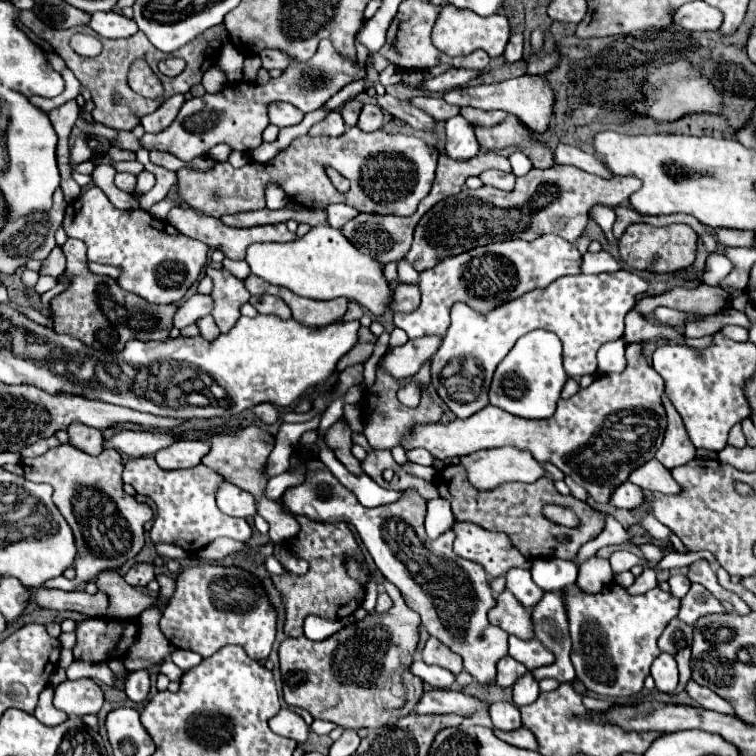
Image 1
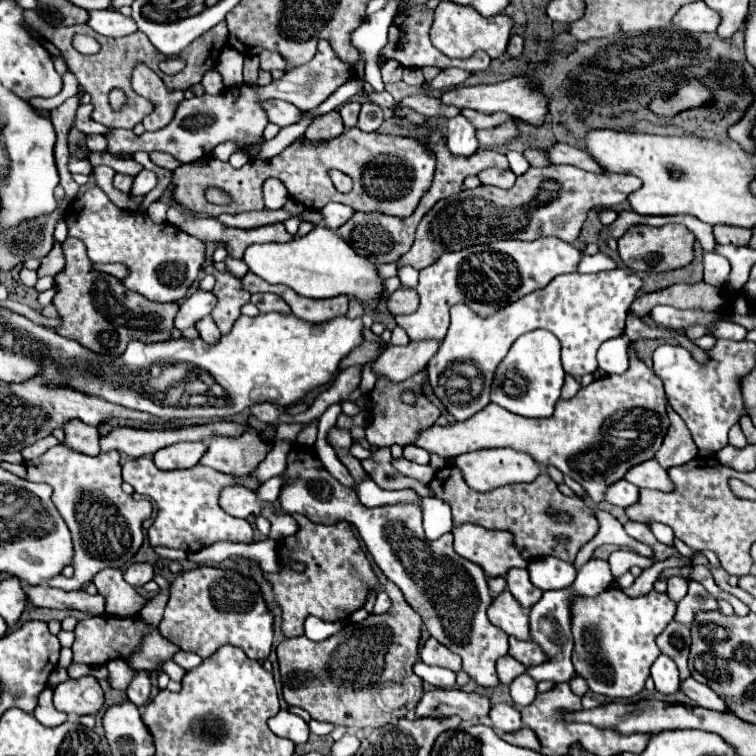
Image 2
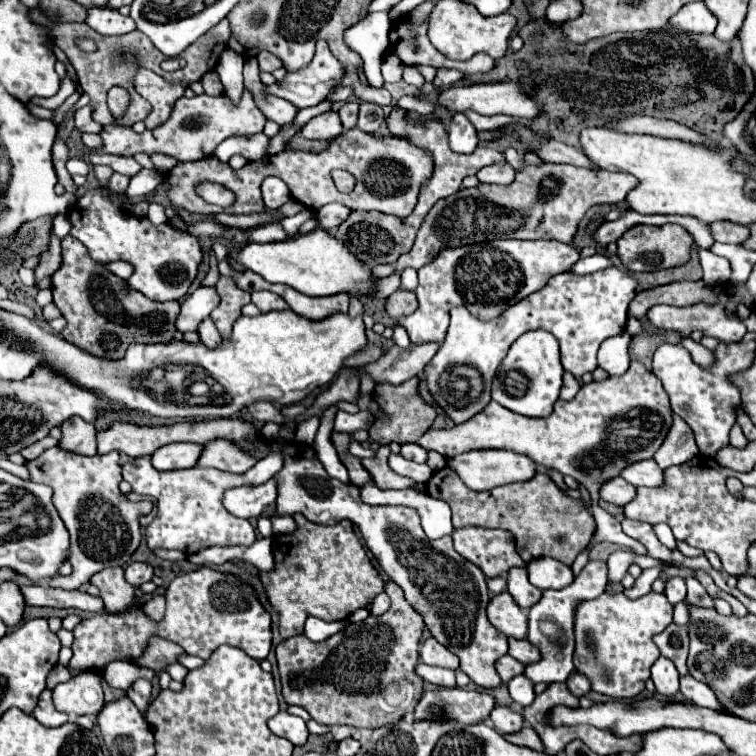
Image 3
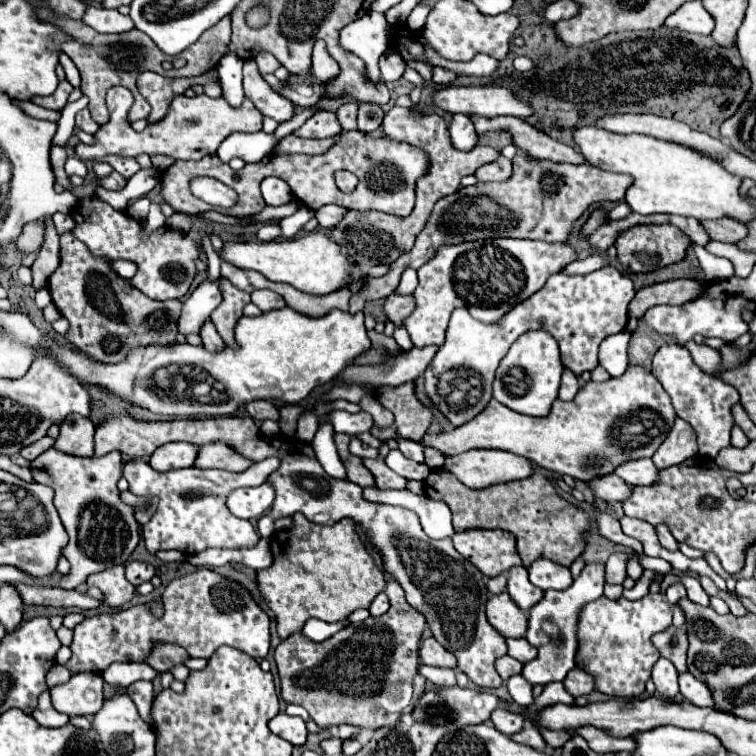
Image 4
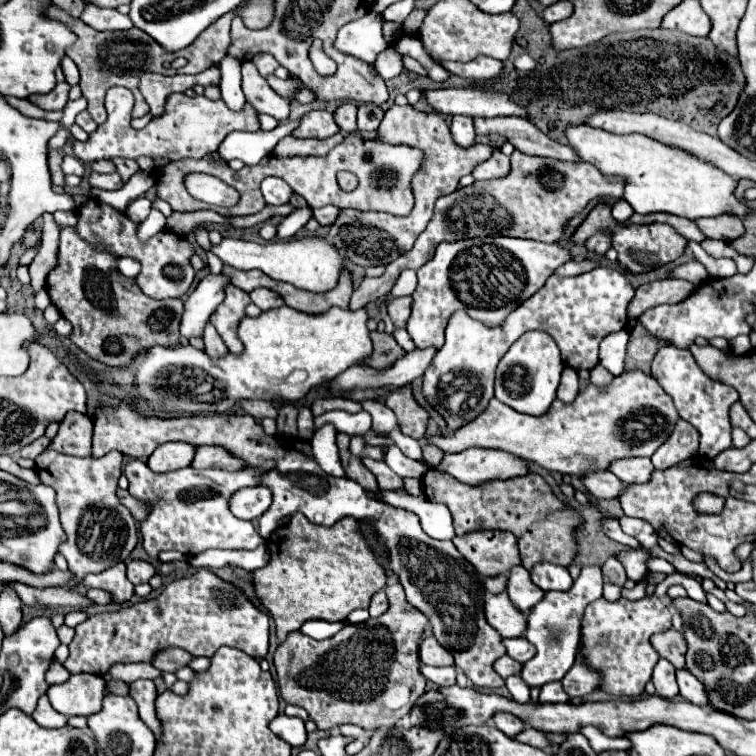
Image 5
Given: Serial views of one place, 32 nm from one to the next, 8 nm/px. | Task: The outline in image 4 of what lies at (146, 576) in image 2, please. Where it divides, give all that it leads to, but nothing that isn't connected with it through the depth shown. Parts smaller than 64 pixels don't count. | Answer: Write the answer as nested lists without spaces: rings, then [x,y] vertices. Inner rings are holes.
[[[128,562],[126,564],[126,578],[138,586],[142,582],[148,582],[152,576],[156,574],[156,568],[152,564],[146,564],[146,562]]]

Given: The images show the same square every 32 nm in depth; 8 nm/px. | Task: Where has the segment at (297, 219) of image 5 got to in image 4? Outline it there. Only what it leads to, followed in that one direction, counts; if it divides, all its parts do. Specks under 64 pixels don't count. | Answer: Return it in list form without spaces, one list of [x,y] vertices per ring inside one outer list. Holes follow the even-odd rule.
[[[302,206],[302,208],[293,215],[281,219],[279,225],[283,238],[289,239],[295,237],[295,235],[312,217],[314,217],[314,210],[307,206]]]

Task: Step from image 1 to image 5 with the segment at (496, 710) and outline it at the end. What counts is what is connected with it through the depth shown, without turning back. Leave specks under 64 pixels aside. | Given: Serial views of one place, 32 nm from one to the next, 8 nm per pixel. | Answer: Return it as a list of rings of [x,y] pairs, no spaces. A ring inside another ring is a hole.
[[[498,712],[494,716],[494,724],[498,730],[502,730],[508,738],[514,738],[516,734],[520,734],[524,730],[524,722],[520,718],[516,718],[514,714],[508,712]]]

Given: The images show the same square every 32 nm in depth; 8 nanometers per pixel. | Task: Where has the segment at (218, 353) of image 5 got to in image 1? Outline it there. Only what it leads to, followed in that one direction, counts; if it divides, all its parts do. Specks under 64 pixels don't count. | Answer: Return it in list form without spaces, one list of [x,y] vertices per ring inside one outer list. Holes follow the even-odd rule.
[[[206,316],[206,318],[200,318],[198,322],[198,328],[200,328],[200,336],[206,338],[208,342],[214,342],[218,338],[218,326],[214,322],[212,316]]]

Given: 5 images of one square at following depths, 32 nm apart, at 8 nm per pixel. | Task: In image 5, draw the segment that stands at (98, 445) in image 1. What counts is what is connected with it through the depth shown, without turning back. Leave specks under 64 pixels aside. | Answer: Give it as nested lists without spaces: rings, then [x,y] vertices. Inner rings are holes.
[[[70,412],[60,422],[60,430],[46,450],[56,450],[72,456],[90,456],[90,446],[92,446],[92,420],[86,414]]]

